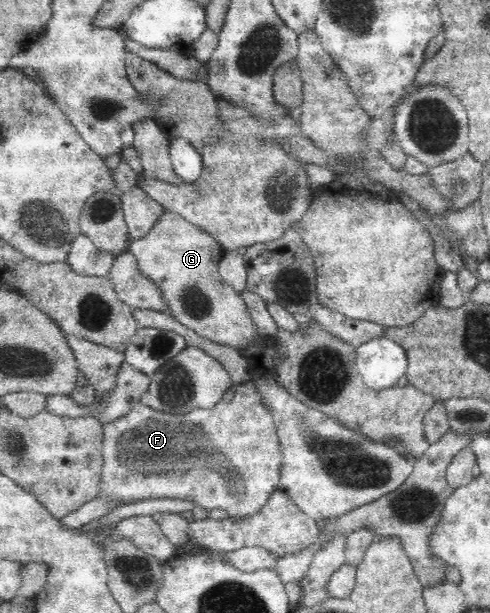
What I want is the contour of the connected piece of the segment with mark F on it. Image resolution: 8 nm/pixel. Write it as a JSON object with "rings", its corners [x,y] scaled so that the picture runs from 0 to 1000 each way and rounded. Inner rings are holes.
{"rings":[[[518,622],[496,623],[478,638],[480,648],[467,657],[453,654],[435,667],[386,669],[382,675],[337,675],[335,670],[312,669],[308,664],[300,664],[284,656],[255,679],[212,693],[212,716],[208,721],[212,760],[202,803],[198,803],[196,809],[210,808],[210,811],[222,811],[235,821],[251,817],[251,822],[296,814],[386,814],[386,817],[398,821],[398,825],[406,824],[420,830],[455,830],[463,835],[467,847],[514,843],[547,817],[553,804],[567,798],[576,760],[573,726],[569,726],[559,682],[541,667],[541,657],[533,654],[533,644],[529,644],[529,636]]]}

